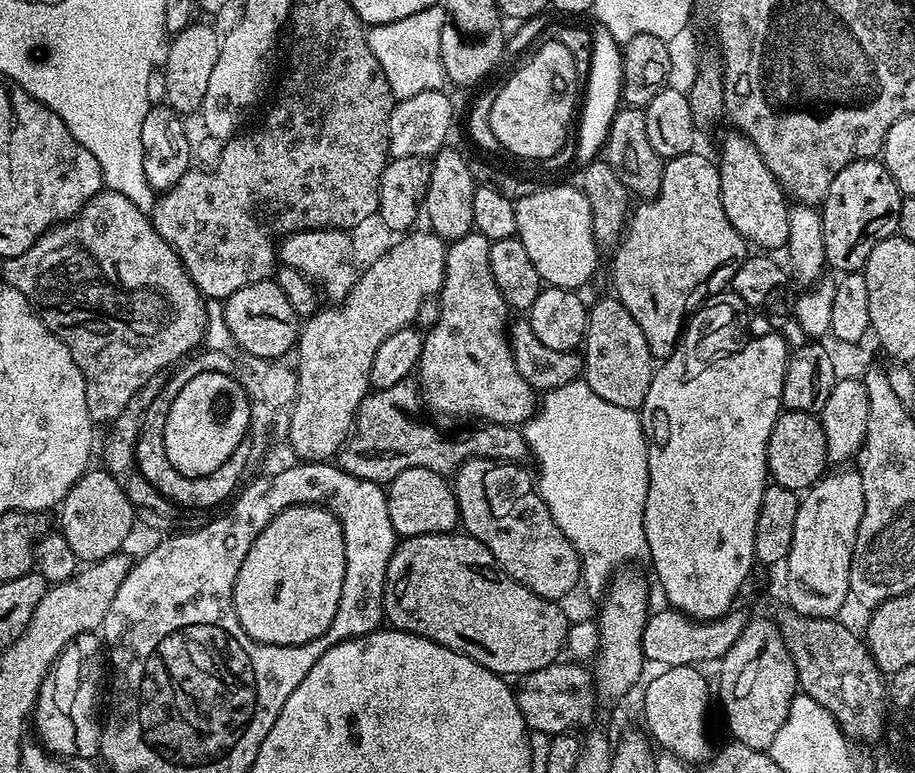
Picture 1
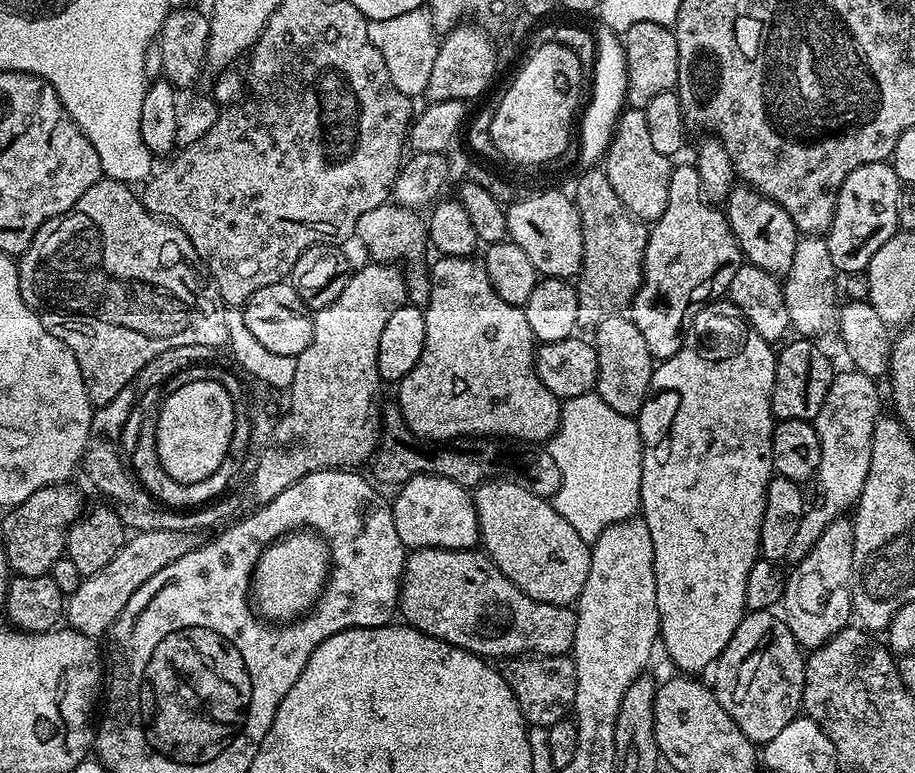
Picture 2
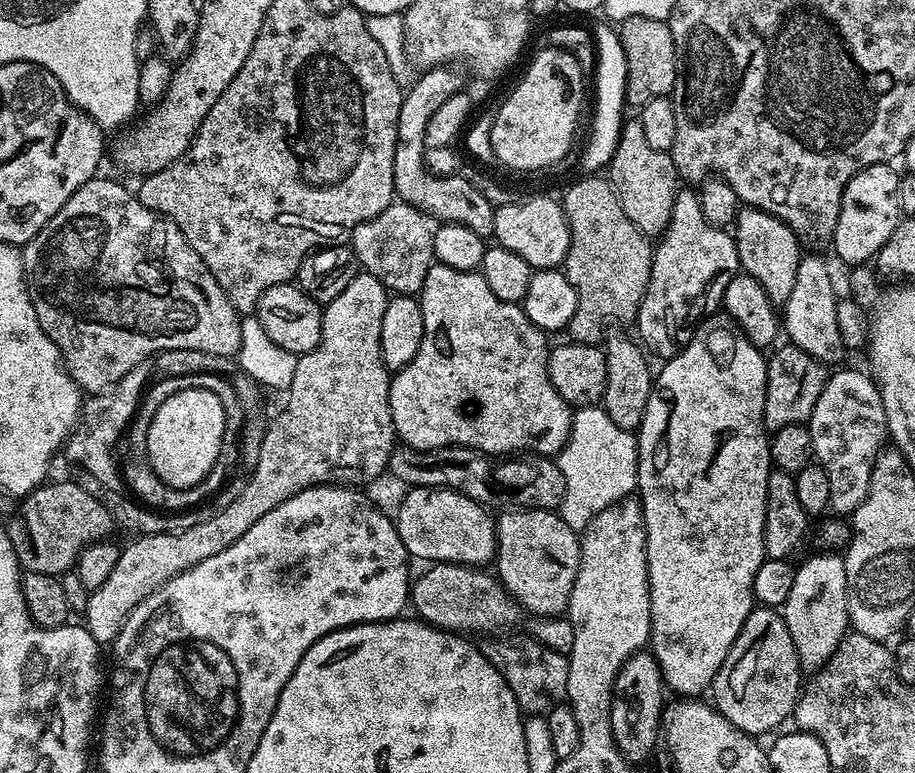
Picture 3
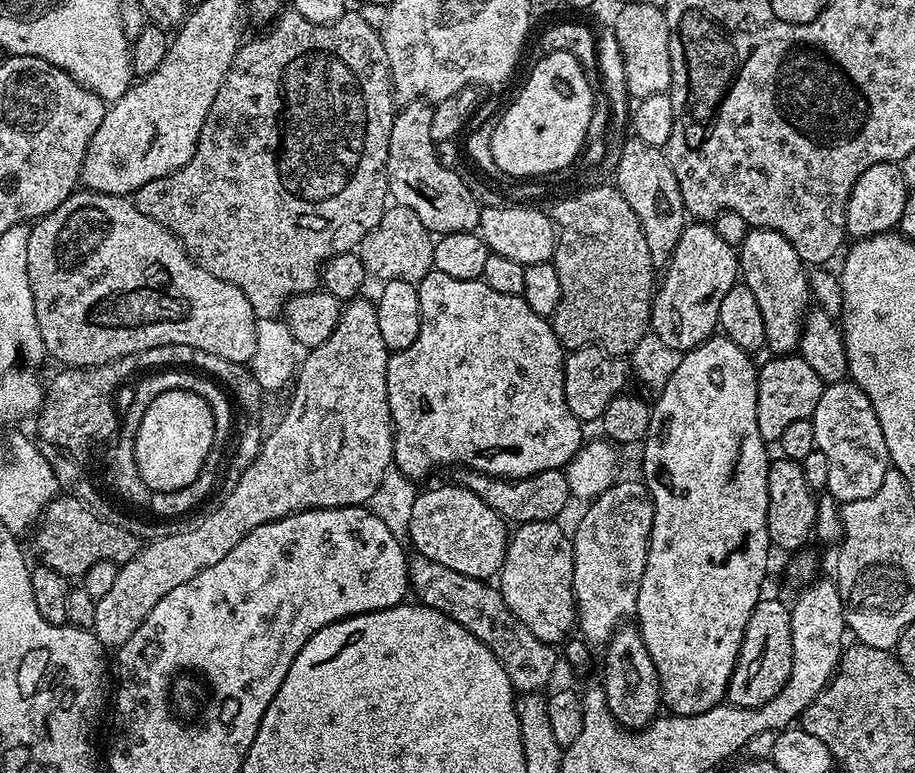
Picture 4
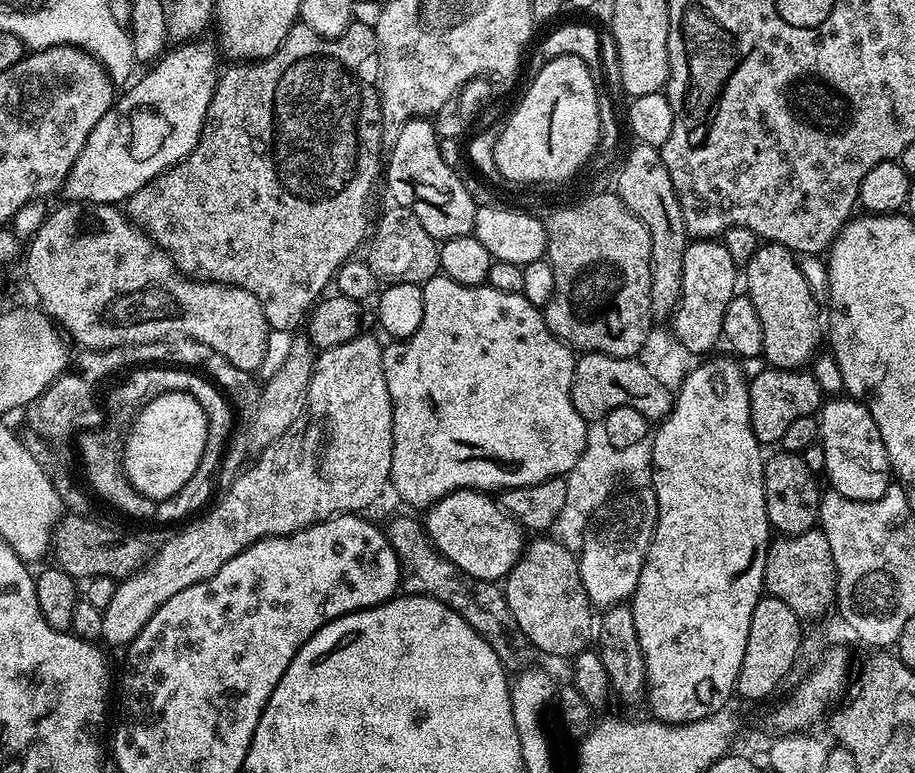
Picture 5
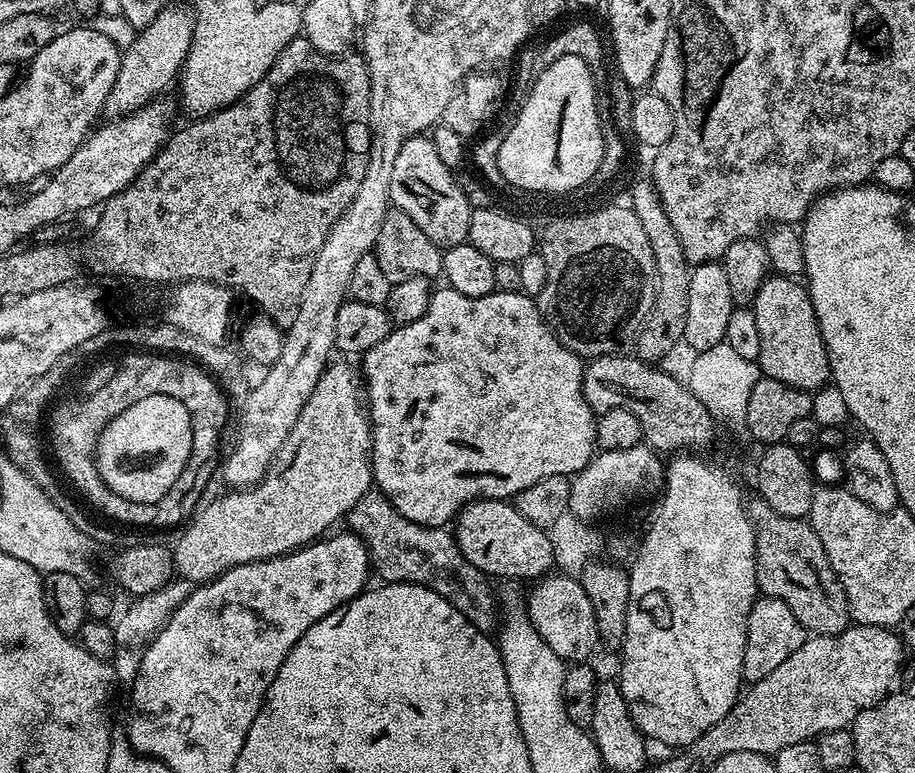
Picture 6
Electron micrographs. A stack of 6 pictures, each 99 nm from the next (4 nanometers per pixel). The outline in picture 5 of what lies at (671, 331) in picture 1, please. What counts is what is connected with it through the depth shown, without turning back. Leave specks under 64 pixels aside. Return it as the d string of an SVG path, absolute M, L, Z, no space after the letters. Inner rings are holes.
M700 238L689 243L682 258L680 302L670 320L671 331L675 332L678 342L682 342L688 352L708 352L716 343L721 343L722 314L726 314L726 306L730 306L738 292L736 271L738 265L719 239Z

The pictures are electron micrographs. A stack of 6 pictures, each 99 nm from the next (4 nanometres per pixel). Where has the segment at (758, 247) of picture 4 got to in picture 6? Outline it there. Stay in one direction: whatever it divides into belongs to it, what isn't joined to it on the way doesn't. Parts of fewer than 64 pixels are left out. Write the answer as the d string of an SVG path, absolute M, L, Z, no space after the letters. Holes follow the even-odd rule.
M769 275L750 307L758 318L758 334L762 334L758 361L761 373L803 392L815 394L825 387L832 371L826 354L826 342L822 342L818 318L807 287L790 276Z

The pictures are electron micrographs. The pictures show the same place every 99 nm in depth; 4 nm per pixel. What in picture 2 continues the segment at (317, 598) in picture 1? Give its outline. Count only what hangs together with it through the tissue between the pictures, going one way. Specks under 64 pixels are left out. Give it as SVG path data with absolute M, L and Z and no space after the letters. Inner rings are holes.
M297 530L275 541L261 554L250 594L257 613L270 622L299 619L315 603L328 578L331 555L327 543L308 530Z

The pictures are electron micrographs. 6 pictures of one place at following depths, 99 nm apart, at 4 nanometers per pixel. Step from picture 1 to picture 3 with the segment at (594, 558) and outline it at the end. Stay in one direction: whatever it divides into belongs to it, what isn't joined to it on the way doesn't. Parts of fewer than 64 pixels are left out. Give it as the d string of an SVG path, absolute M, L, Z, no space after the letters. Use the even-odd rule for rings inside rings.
M589 406L576 408L572 417L572 429L564 449L555 457L556 465L562 470L562 478L566 478L566 494L558 509L560 516L576 533L583 533L584 527L596 517L599 512L606 510L614 502L624 496L633 495L636 487L636 449L638 440L633 433L622 430L622 426L614 426L603 407Z

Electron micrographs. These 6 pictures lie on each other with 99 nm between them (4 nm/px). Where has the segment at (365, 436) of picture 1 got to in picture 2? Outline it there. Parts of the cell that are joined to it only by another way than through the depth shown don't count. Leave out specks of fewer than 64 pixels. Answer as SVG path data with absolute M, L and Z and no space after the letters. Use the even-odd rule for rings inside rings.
M399 407L383 409L382 427L380 429L380 443L376 445L376 451L370 461L371 475L375 477L381 485L393 484L399 486L404 484L410 478L421 476L424 472L431 476L441 476L450 478L450 482L458 482L458 486L469 490L475 490L477 486L483 484L489 478L496 478L501 475L500 472L507 464L513 464L516 467L515 475L523 483L527 484L529 490L538 494L538 498L543 500L555 497L556 491L560 488L562 474L558 470L558 462L548 453L544 446L504 446L500 448L501 441L496 438L457 438L454 440L426 440L423 436L416 436L410 430L410 426L404 420L404 415Z

